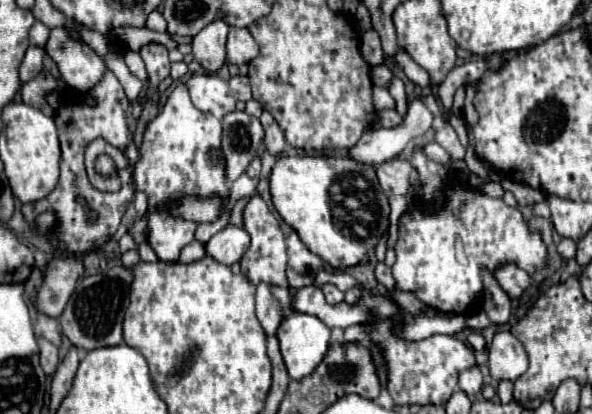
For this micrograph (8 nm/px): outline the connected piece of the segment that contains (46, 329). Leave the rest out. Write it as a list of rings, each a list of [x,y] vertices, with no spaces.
[[[39,315],[39,317],[37,317],[35,335],[43,335],[43,337],[47,337],[51,343],[55,343],[55,345],[61,343],[61,333],[59,333],[57,319],[51,319],[51,317],[47,317],[47,315]]]

